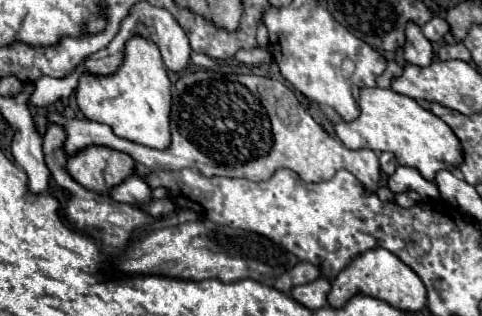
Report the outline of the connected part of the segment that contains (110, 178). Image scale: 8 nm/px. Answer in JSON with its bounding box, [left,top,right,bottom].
[67,145,135,193]

